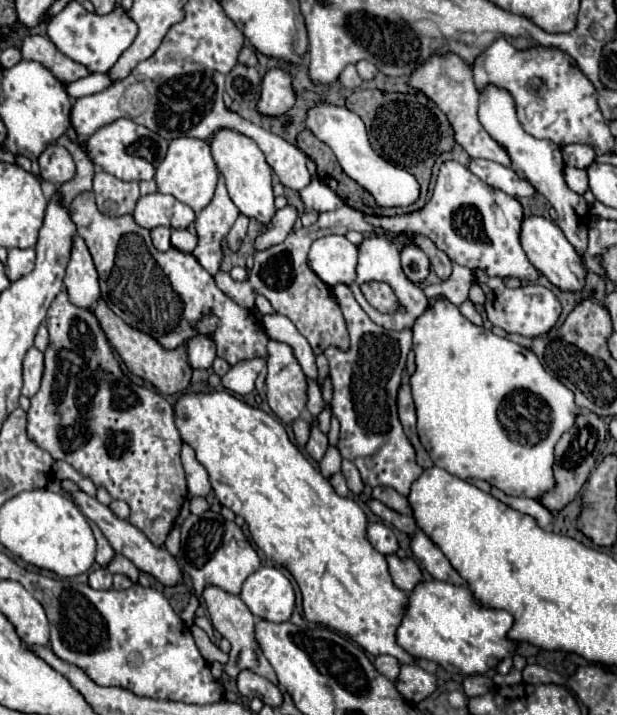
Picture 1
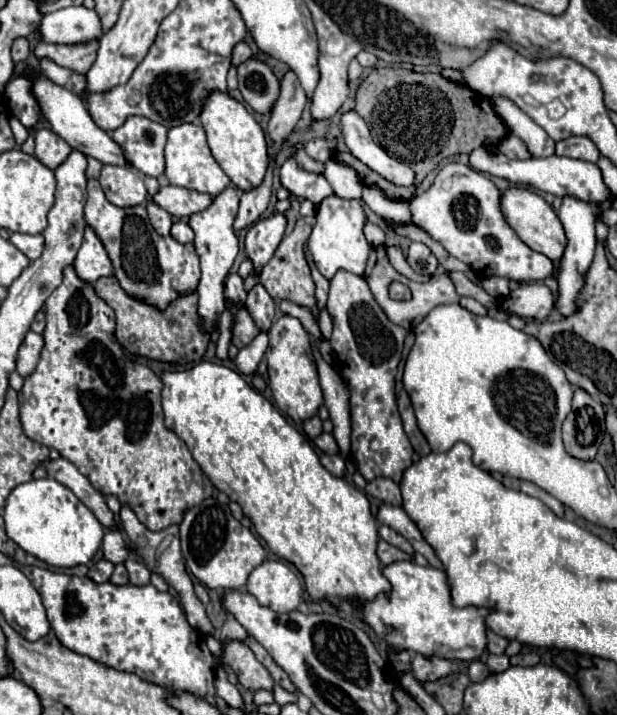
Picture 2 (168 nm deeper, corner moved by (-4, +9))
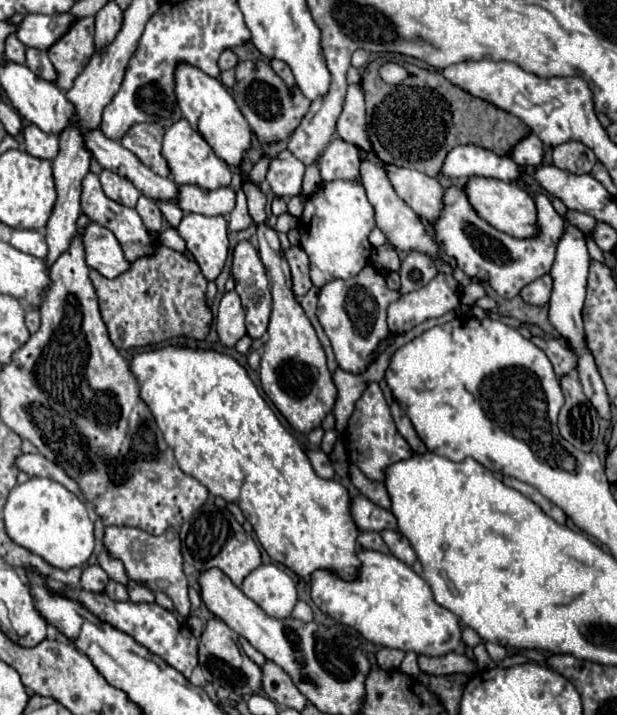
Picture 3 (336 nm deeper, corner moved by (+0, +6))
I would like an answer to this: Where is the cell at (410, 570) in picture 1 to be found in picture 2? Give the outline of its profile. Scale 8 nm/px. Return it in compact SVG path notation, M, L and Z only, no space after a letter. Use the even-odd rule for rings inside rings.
M379 541L377 555L379 555L383 565L391 565L391 563L397 563L397 561L411 561L411 555L407 555L405 551L389 545L387 541Z

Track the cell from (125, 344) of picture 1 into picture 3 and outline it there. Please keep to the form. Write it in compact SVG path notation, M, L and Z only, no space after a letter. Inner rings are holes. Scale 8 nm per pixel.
M157 244L153 254L143 254L141 258L137 258L137 262L127 272L123 272L121 276L109 280L109 278L101 276L97 270L93 270L91 282L93 282L97 298L99 298L101 318L107 326L111 342L117 348L139 348L139 346L159 344L159 342L173 338L173 336L191 336L191 338L203 340L209 334L213 314L211 314L211 308L205 302L207 278L203 276L197 262L187 260L177 250L171 250L163 244Z

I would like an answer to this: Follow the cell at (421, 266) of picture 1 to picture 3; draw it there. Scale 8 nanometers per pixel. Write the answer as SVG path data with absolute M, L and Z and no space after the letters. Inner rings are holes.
M409 252L399 268L401 274L401 288L399 294L409 294L413 290L423 288L437 276L437 268L429 256L421 252Z

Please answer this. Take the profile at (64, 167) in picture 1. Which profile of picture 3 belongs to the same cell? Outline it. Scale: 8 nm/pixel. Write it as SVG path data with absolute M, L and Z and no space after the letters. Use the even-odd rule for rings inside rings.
M29 124L23 130L23 138L25 138L25 150L31 156L47 158L47 160L53 160L53 156L57 156L59 140L55 134L47 134L47 132L39 130L35 124Z

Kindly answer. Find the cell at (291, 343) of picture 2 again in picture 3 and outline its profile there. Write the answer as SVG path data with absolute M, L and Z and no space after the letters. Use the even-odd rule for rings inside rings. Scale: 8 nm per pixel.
M247 178L241 180L241 190L247 196L247 208L257 228L257 248L259 248L263 266L269 274L271 294L273 294L273 312L269 320L269 330L267 330L269 340L265 342L265 350L261 356L261 372L259 372L261 386L265 394L269 396L269 400L285 416L289 426L297 432L309 434L313 428L321 426L323 418L333 410L333 404L337 400L337 388L327 368L323 346L293 292L291 272L279 242L279 234L265 224L265 218L267 218L265 192L261 186L249 182Z

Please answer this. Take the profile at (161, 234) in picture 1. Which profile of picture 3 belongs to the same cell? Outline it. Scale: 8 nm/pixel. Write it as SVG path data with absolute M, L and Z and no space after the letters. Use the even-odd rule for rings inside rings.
M139 196L139 202L135 206L137 214L141 216L143 224L147 230L153 230L153 232L159 232L161 230L161 220L163 220L163 214L161 210L157 208L157 204L145 196Z

